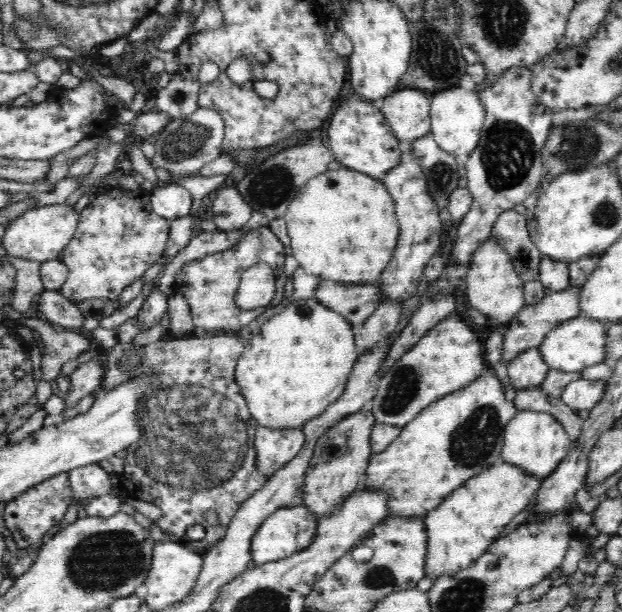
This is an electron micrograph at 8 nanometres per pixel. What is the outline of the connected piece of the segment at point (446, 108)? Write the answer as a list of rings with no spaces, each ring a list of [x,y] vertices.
[[[457,85],[455,88],[439,91],[430,97],[431,100],[431,134],[440,148],[452,156],[468,156],[478,146],[484,128],[485,110],[480,103],[480,92],[465,90]]]

